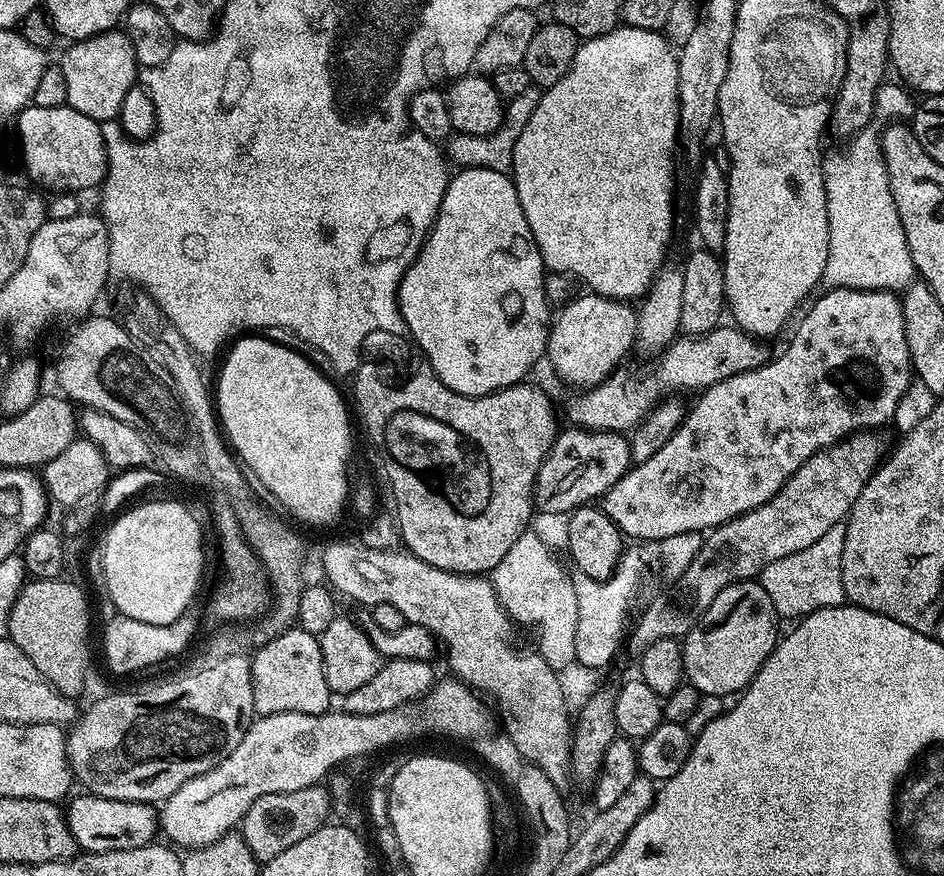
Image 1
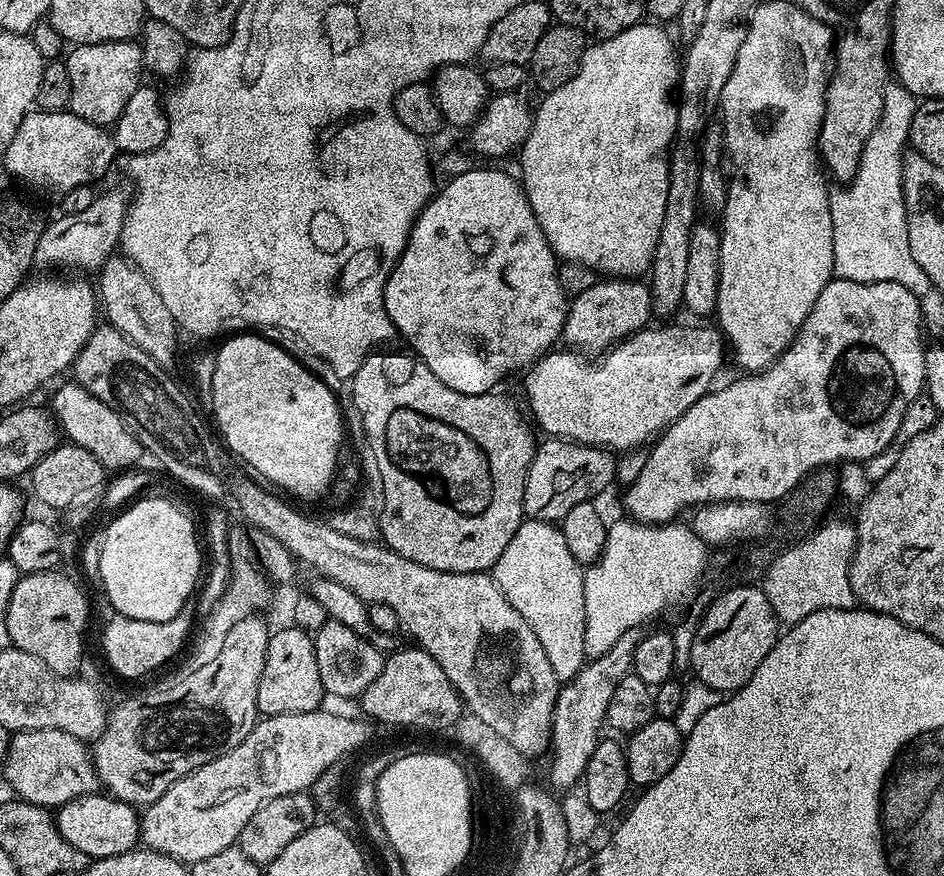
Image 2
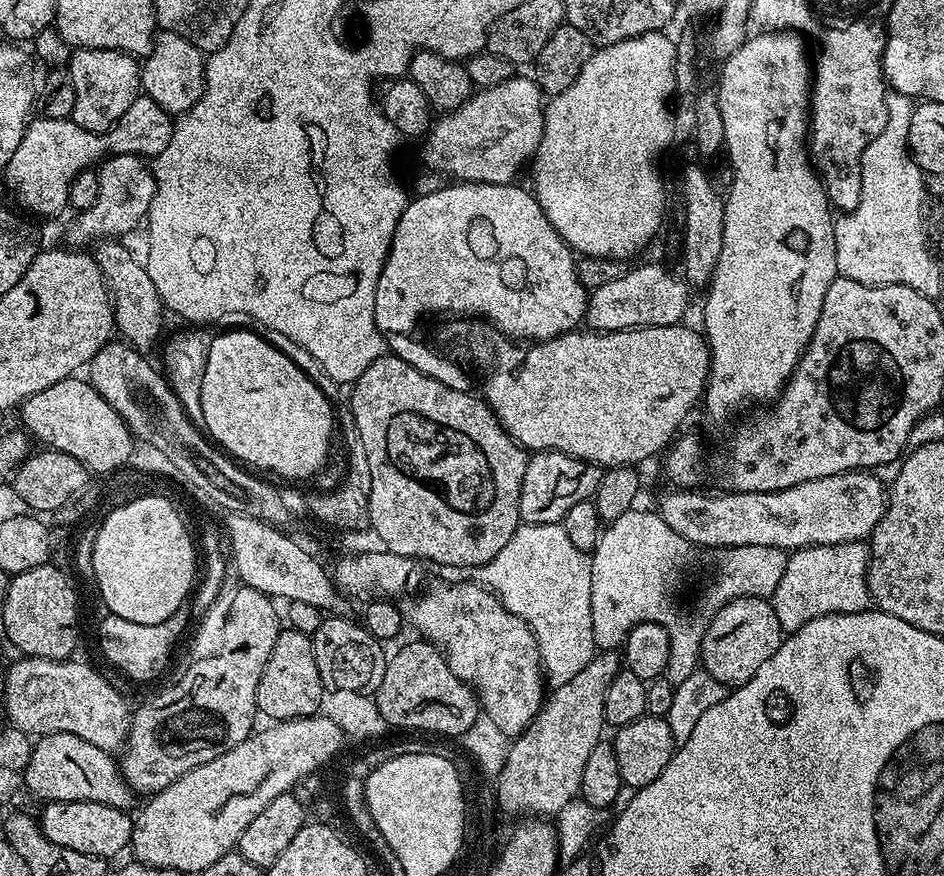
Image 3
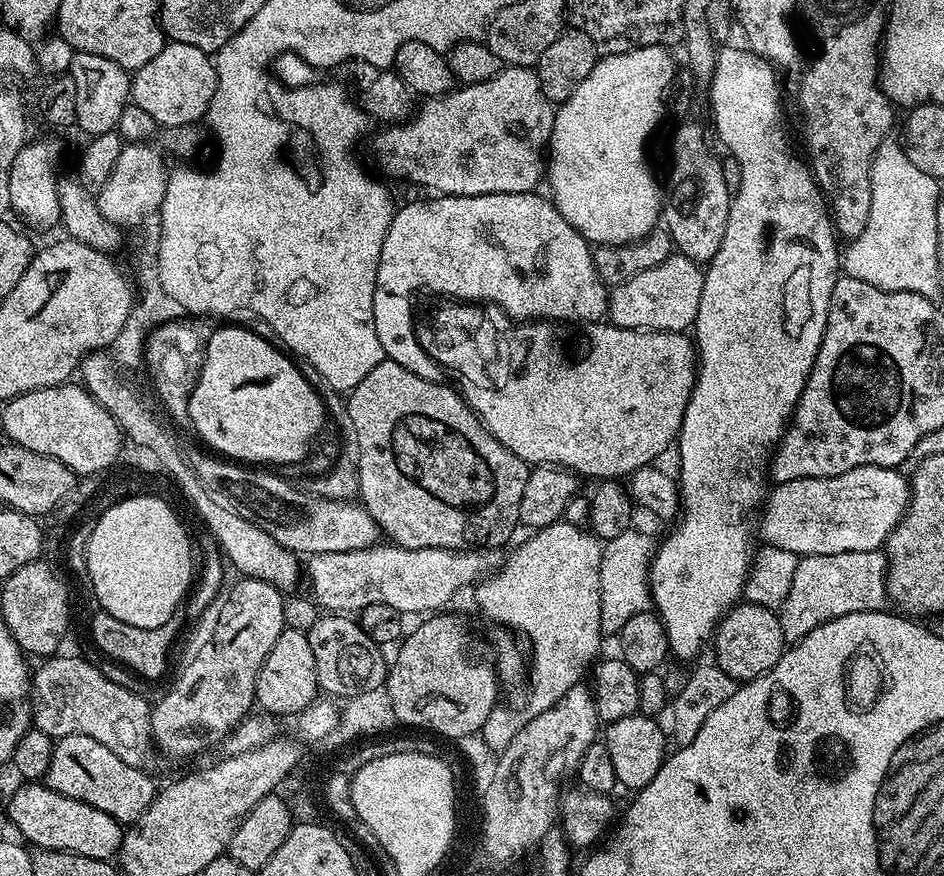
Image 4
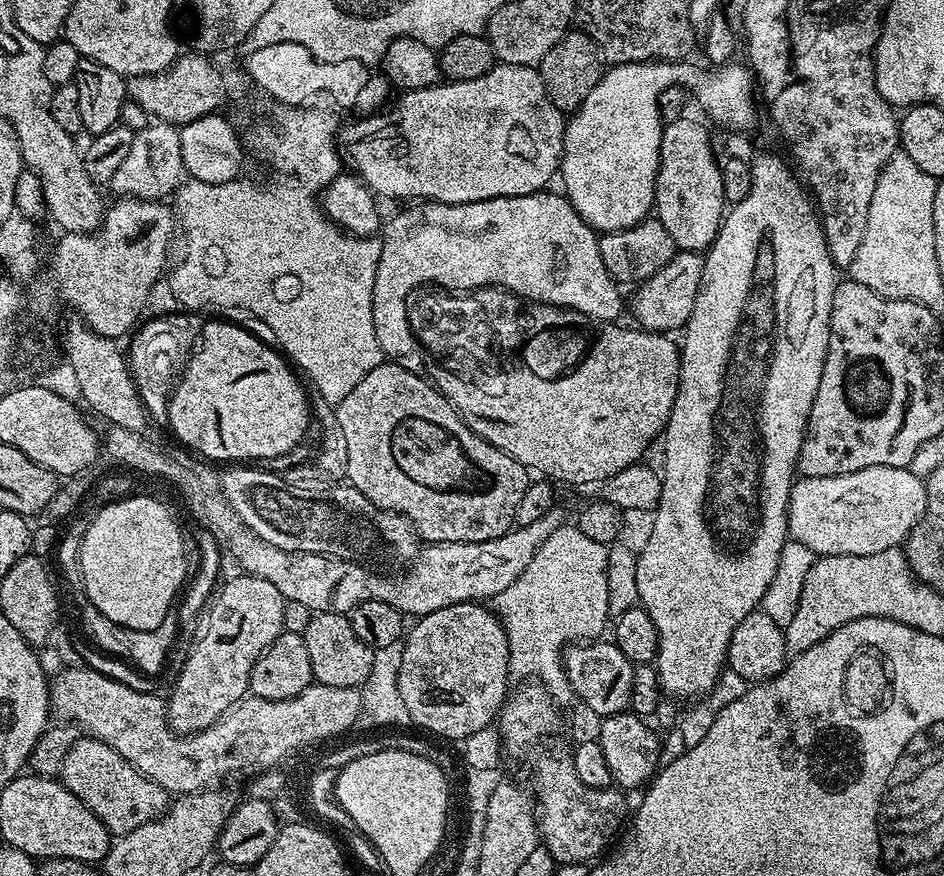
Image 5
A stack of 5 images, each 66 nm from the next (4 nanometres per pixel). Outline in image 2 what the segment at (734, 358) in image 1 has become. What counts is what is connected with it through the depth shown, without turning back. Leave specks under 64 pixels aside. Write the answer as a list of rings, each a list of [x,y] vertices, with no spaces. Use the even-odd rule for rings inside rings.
[[[645,326],[613,345],[599,359],[594,358],[594,366],[586,372],[568,374],[568,380],[572,378],[570,390],[548,392],[544,382],[540,386],[530,382],[530,390],[522,392],[535,427],[539,431],[541,428],[545,437],[607,448],[616,454],[651,445],[717,383],[716,375],[726,353],[726,341],[719,327],[652,327]]]

